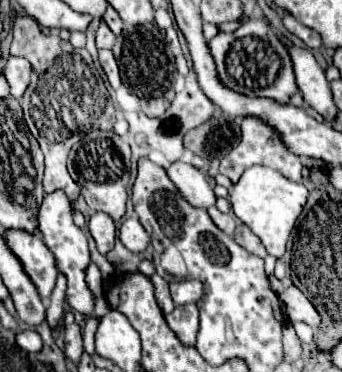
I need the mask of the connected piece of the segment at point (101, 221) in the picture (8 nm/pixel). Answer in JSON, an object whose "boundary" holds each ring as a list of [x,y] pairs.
{"boundary":[[[94,213],[88,221],[88,231],[96,241],[96,247],[102,255],[106,255],[114,247],[114,237],[116,237],[116,225],[110,215],[106,213]]]}

